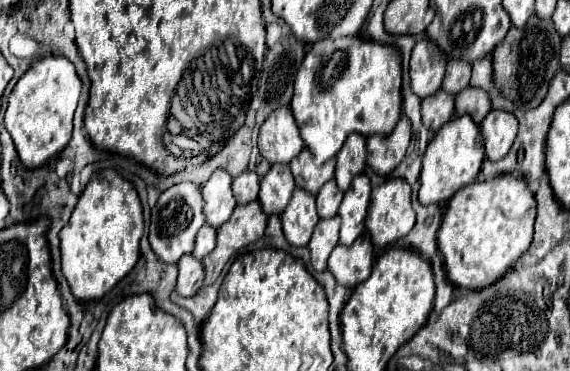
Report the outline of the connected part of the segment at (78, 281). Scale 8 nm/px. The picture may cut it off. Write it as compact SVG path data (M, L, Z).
M113 169L93 173L69 223L59 233L61 271L81 303L101 299L135 267L143 229L143 209L135 187Z

